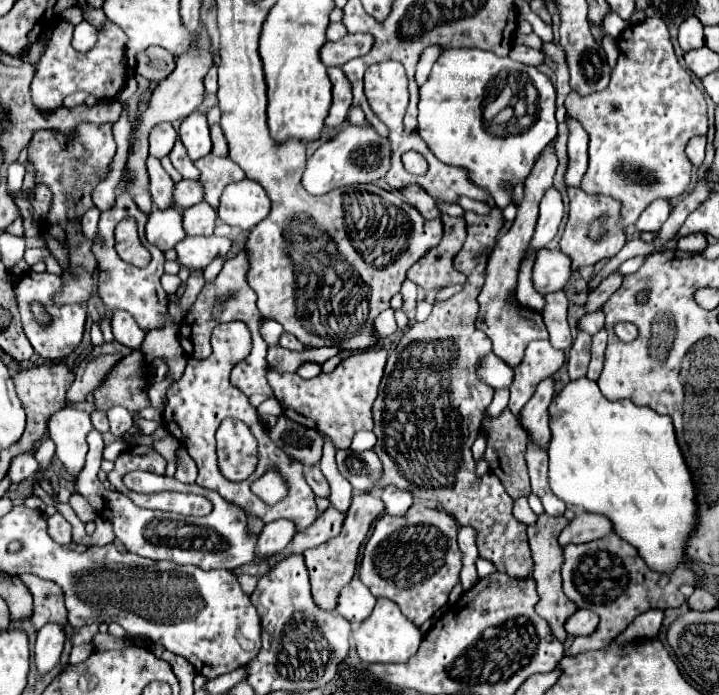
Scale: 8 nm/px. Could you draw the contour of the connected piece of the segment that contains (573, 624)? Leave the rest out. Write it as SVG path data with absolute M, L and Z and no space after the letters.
M577 609L565 623L565 631L569 635L591 635L599 623L599 617L589 609Z

